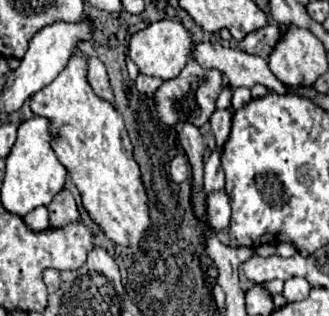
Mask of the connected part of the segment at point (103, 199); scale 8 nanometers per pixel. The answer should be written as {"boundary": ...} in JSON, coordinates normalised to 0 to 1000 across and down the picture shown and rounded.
{"boundary":[[[219,174],[176,244],[97,301],[91,339],[103,364],[152,383],[158,472],[213,547],[274,687],[347,769],[407,775],[456,712],[444,598],[426,579],[426,535],[401,497],[401,453],[365,358],[286,294],[261,237],[267,193]]]}

